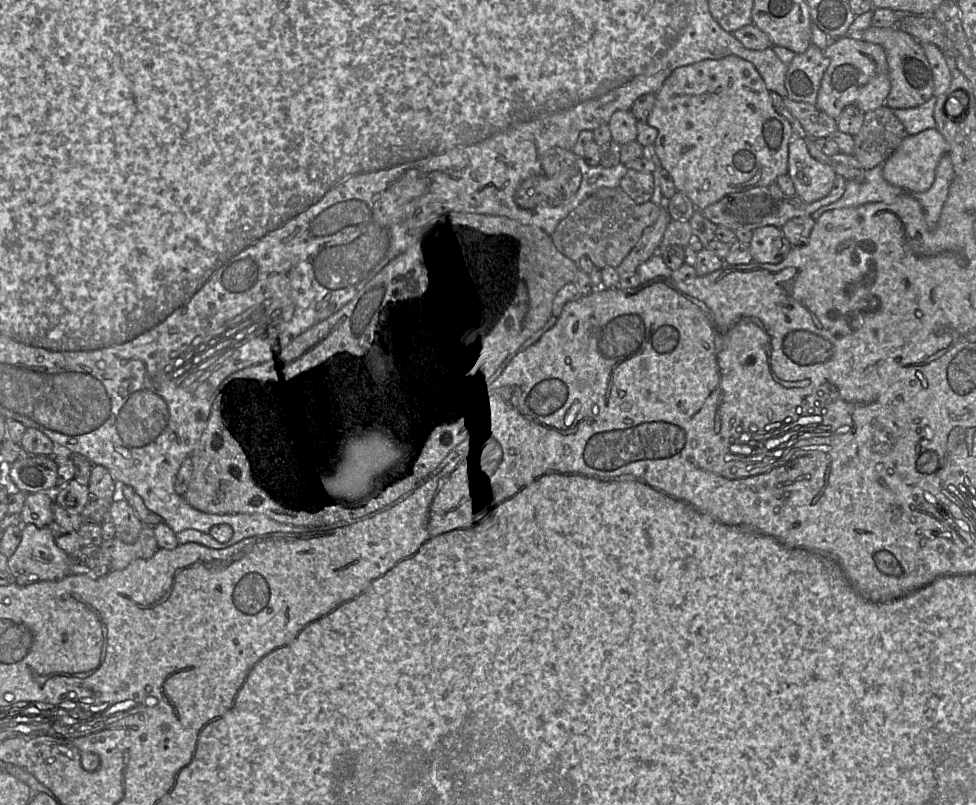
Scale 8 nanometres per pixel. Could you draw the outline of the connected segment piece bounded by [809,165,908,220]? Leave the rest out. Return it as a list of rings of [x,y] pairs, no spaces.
[[[879,165],[865,170],[862,181],[847,181],[844,194],[840,199],[819,208],[809,217],[817,220],[826,211],[858,207],[867,203],[893,203],[904,193],[908,192],[885,180],[882,165]]]

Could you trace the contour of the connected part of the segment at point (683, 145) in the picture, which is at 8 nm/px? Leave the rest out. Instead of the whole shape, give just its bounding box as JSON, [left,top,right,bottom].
[645,56,796,210]

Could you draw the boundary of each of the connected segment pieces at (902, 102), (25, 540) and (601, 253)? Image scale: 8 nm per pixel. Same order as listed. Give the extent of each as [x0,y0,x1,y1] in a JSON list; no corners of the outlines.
[[858,26,934,109],[8,524,69,585],[550,187,661,270]]

